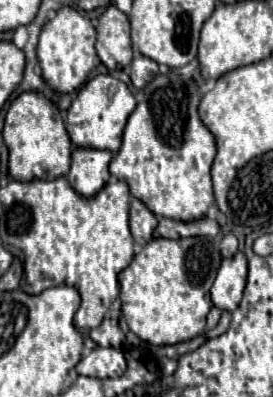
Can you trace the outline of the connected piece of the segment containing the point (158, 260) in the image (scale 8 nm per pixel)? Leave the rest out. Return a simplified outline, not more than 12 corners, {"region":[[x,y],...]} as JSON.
{"region":[[208,236],[150,240],[118,274],[148,344],[202,334],[220,262]]}

